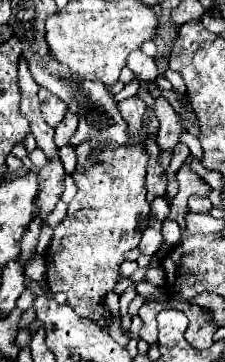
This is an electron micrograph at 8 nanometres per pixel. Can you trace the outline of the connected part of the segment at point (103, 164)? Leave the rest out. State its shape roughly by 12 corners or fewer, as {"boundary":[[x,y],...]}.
{"boundary":[[118,102],[130,144],[76,148],[78,192],[46,282],[110,326],[104,296],[148,214],[144,102]]}

